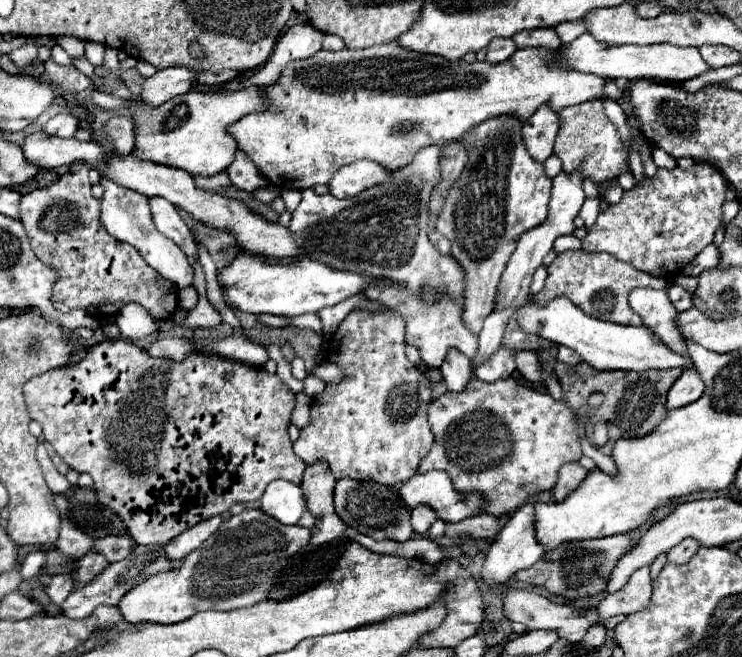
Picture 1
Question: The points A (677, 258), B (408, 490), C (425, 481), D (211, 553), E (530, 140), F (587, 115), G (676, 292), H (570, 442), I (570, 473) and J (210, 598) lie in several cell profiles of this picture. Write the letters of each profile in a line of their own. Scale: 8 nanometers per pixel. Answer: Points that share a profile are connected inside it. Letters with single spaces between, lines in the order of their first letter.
A
B C
D J
E
F
G
H
I

